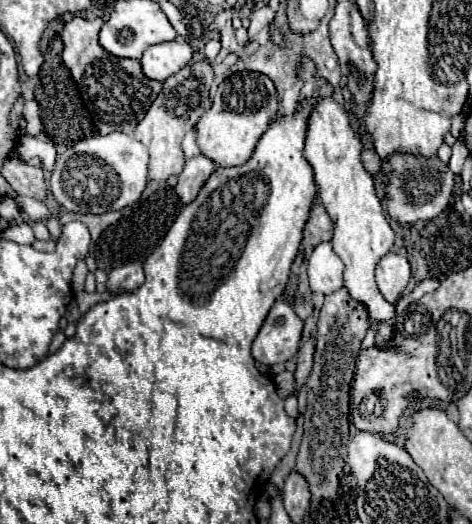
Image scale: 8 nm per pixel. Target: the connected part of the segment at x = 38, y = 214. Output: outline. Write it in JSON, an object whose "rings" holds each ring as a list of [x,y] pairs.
{"rings":[[[18,196],[16,202],[20,204],[20,208],[26,212],[26,216],[30,220],[46,220],[50,216],[50,210],[46,204],[38,202],[38,200],[32,200],[32,198],[26,198],[26,196]]]}

